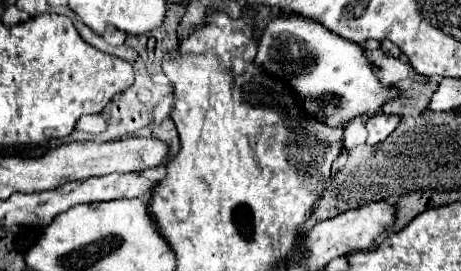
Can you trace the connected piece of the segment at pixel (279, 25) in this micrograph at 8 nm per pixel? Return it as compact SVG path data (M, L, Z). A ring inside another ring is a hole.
M283 16L265 28L259 40L257 64L271 70L273 76L295 80L295 92L303 92L307 112L315 114L317 120L325 120L329 126L347 124L355 116L373 116L387 100L397 96L397 90L383 86L375 78L371 64L355 42L303 16Z

